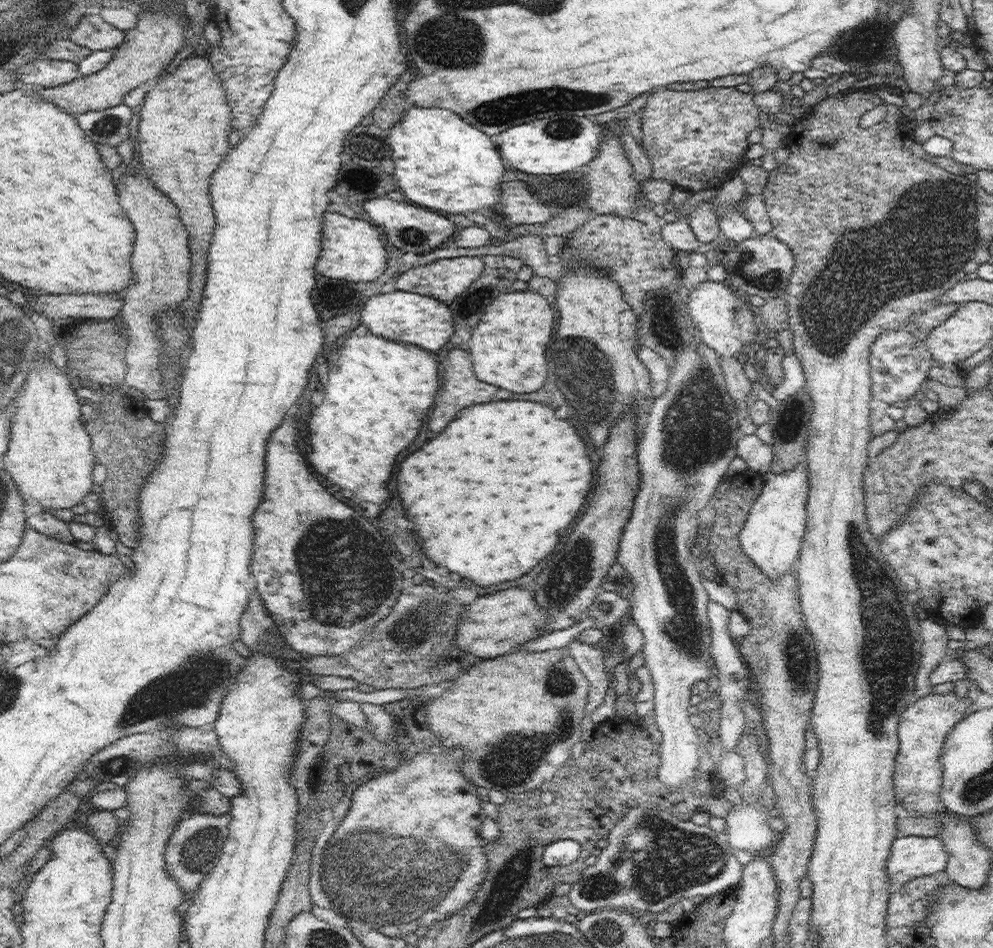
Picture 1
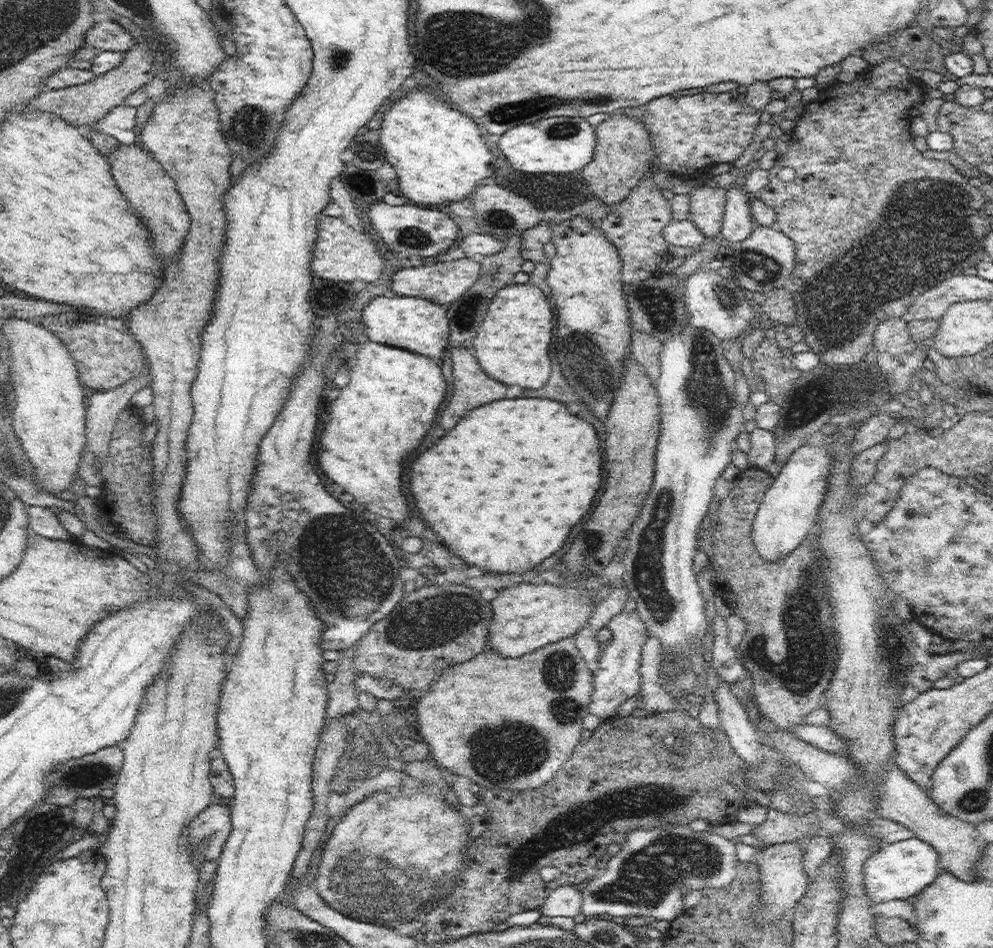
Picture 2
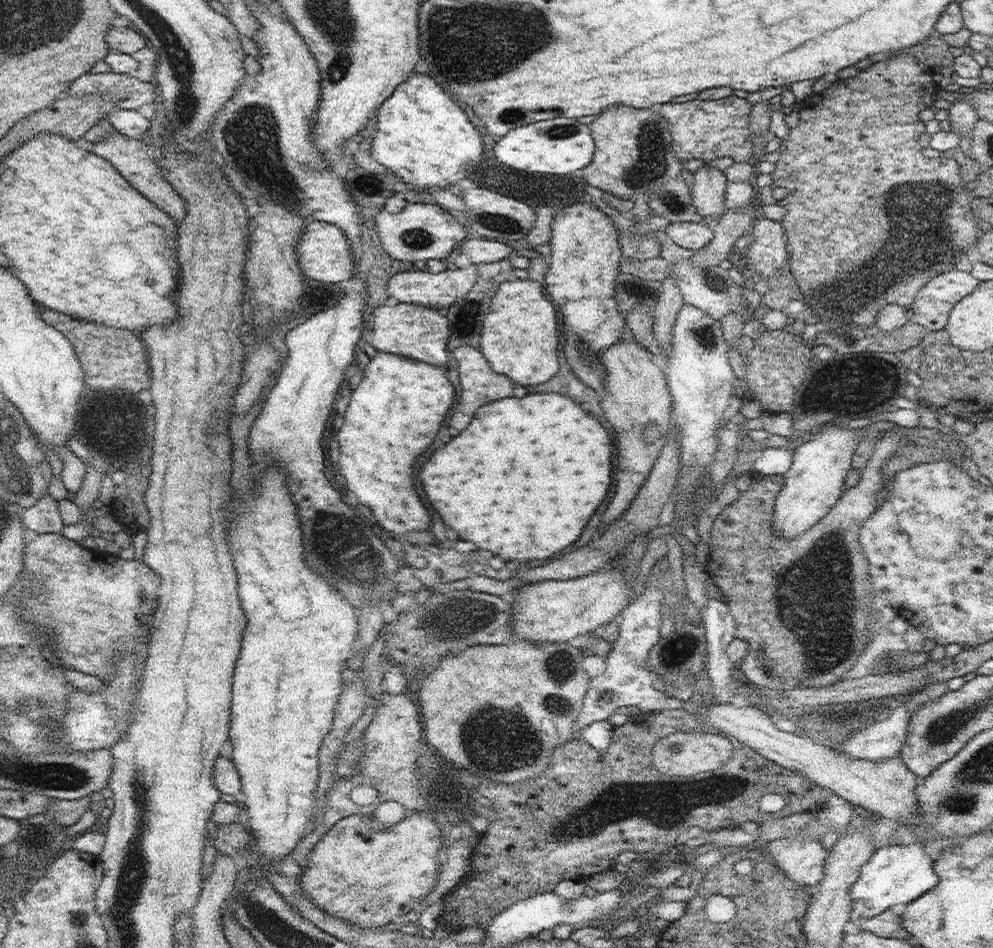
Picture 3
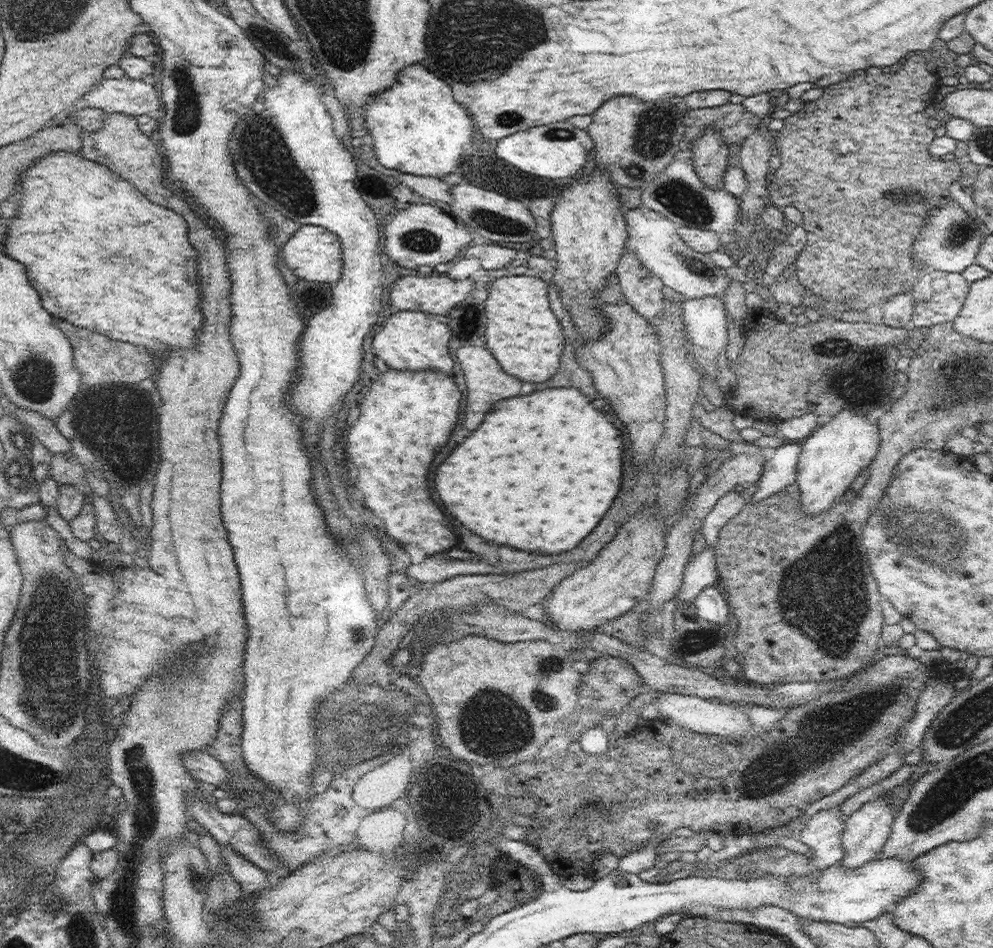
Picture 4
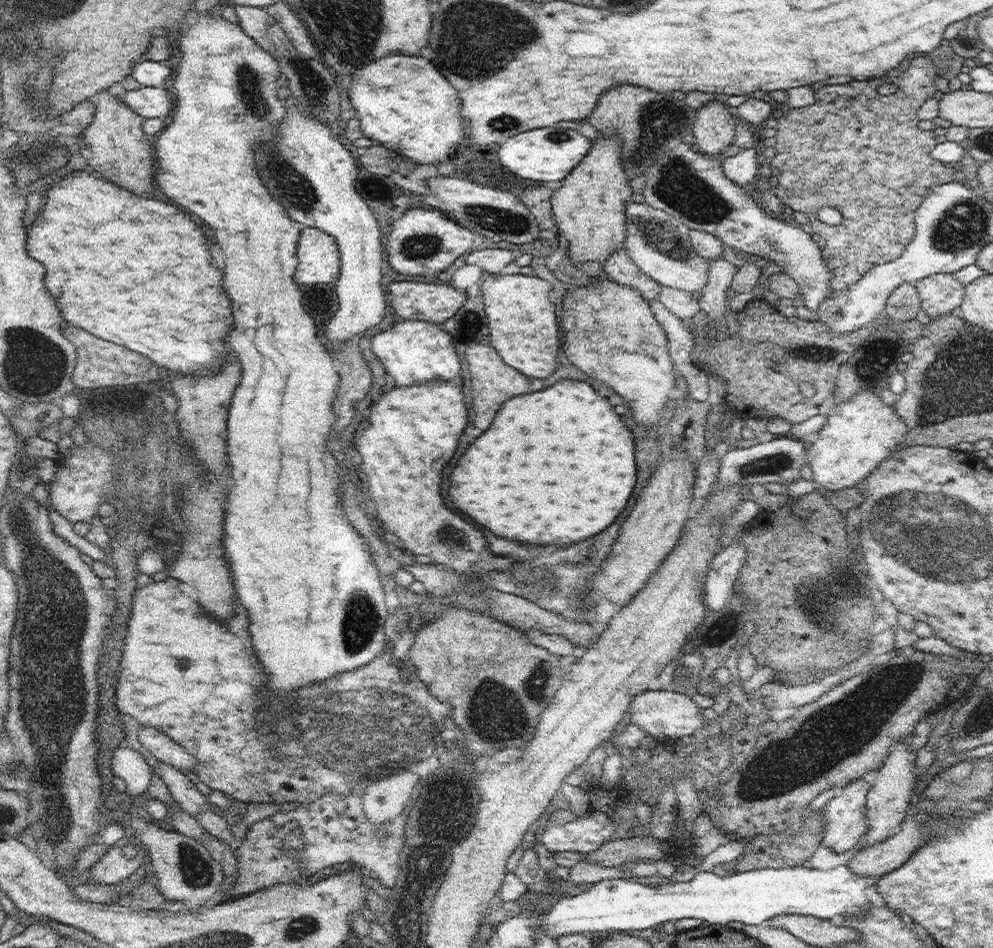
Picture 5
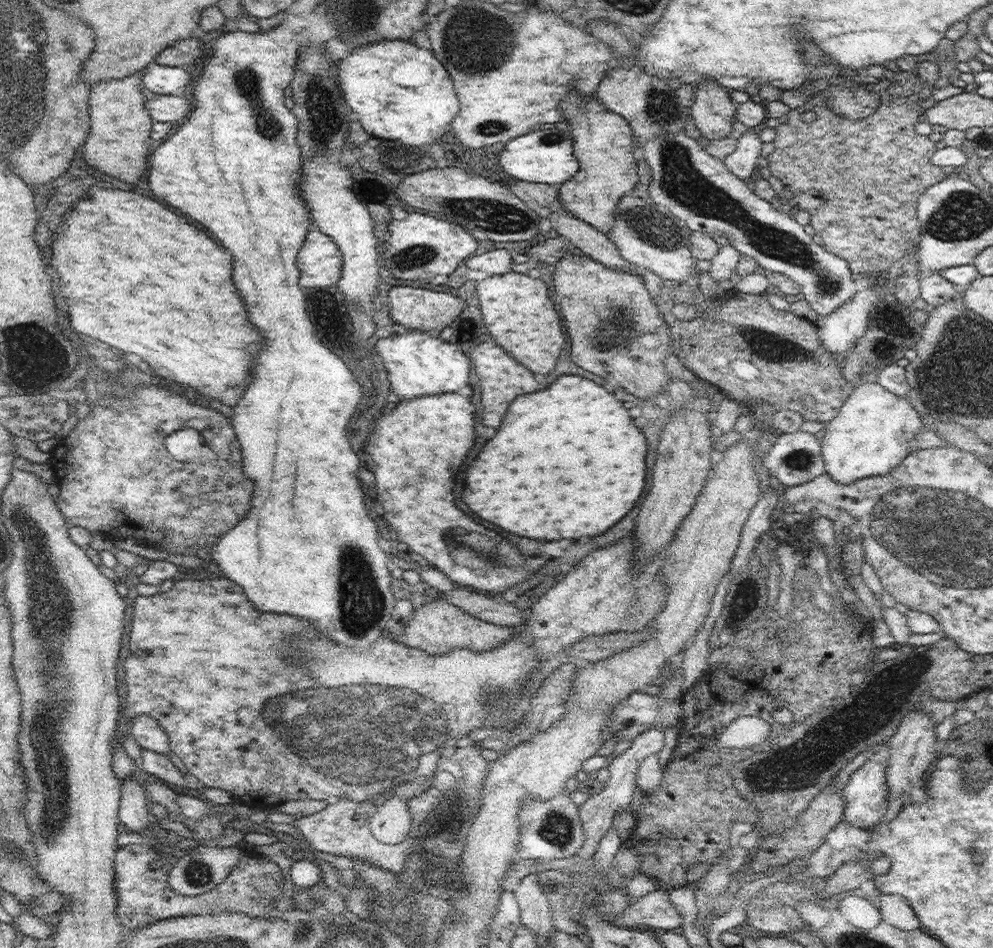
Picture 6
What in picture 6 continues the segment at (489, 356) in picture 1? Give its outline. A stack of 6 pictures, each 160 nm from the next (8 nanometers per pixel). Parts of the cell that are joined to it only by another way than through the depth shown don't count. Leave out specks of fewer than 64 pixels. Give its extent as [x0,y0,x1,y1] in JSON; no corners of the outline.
[475,272,566,374]

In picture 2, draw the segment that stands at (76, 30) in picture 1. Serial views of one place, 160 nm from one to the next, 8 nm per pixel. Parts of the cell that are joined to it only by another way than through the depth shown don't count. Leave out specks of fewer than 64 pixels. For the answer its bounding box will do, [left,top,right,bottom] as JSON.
[85,20,136,53]

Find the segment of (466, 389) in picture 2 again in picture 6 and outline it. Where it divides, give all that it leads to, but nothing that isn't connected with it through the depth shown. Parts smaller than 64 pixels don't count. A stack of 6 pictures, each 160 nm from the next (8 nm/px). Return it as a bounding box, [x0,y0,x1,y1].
[462,344,538,468]

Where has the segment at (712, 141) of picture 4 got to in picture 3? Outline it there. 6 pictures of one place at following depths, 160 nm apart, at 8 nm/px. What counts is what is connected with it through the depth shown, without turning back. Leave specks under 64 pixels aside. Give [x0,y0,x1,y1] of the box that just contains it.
[691,162,726,227]

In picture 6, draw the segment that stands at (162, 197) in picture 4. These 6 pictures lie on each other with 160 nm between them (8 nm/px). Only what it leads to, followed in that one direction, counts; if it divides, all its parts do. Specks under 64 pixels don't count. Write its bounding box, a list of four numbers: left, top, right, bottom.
[82,72,153,184]

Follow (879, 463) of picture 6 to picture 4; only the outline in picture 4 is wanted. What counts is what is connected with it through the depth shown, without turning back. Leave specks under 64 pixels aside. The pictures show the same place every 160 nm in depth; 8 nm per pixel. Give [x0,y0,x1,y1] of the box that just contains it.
[796,410,880,515]

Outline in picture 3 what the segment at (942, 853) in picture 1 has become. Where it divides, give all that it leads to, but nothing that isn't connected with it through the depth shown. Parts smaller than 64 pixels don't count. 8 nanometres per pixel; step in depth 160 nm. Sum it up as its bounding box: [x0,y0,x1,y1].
[850,841,938,918]

